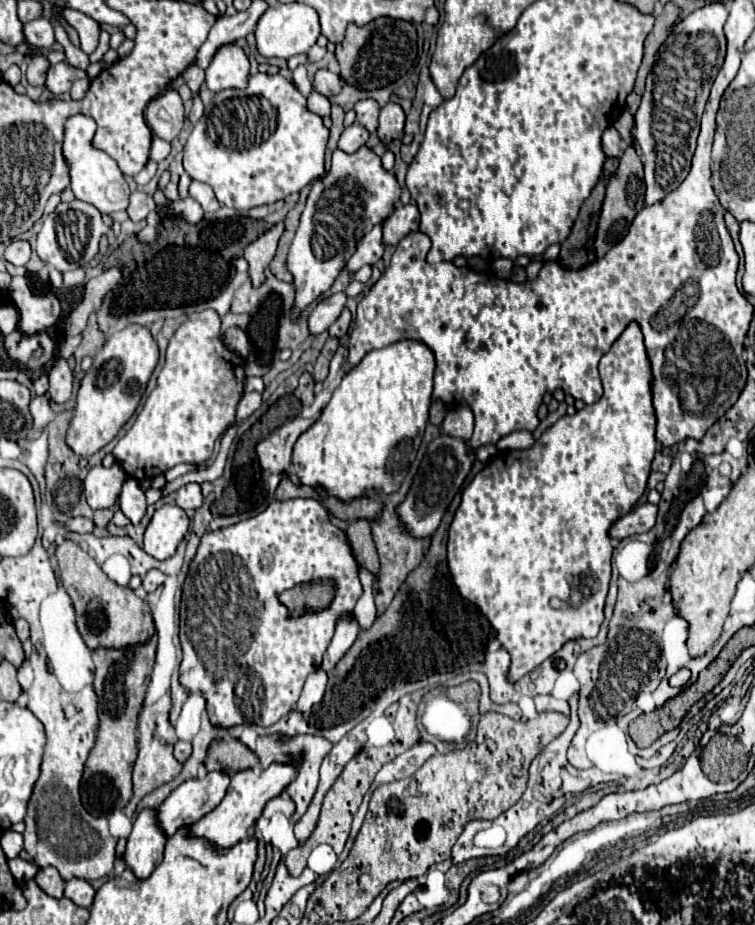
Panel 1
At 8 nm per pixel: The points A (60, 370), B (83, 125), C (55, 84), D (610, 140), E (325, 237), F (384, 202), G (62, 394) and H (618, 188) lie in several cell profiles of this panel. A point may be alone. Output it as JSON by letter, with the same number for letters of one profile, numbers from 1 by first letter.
{"A":1,"B":2,"C":3,"D":4,"E":5,"F":5,"G":1,"H":6}

